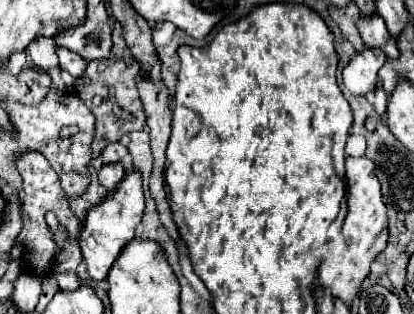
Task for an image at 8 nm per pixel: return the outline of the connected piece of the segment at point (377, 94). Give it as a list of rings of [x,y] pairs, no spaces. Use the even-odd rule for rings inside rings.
[[[377,87],[369,99],[371,99],[371,103],[373,103],[375,111],[377,111],[377,113],[383,117],[383,113],[385,113],[385,107],[387,107],[387,97],[385,97],[385,91],[383,91],[381,87]]]

